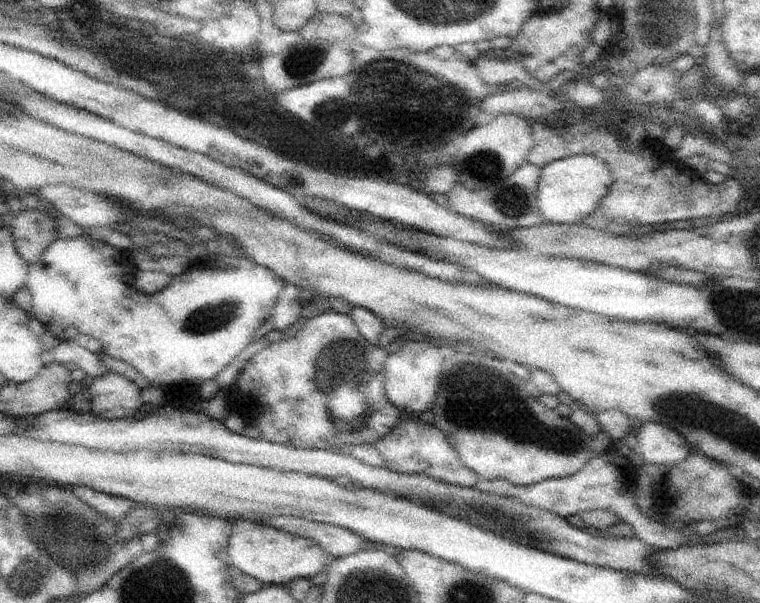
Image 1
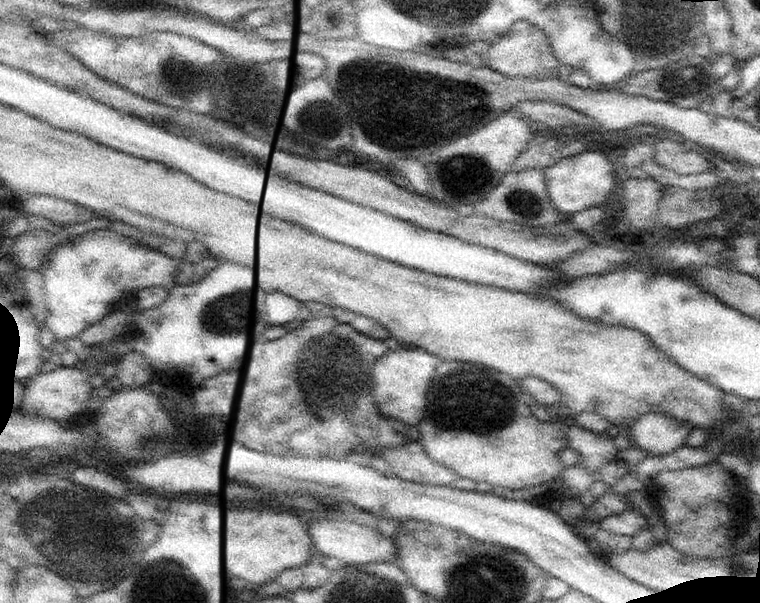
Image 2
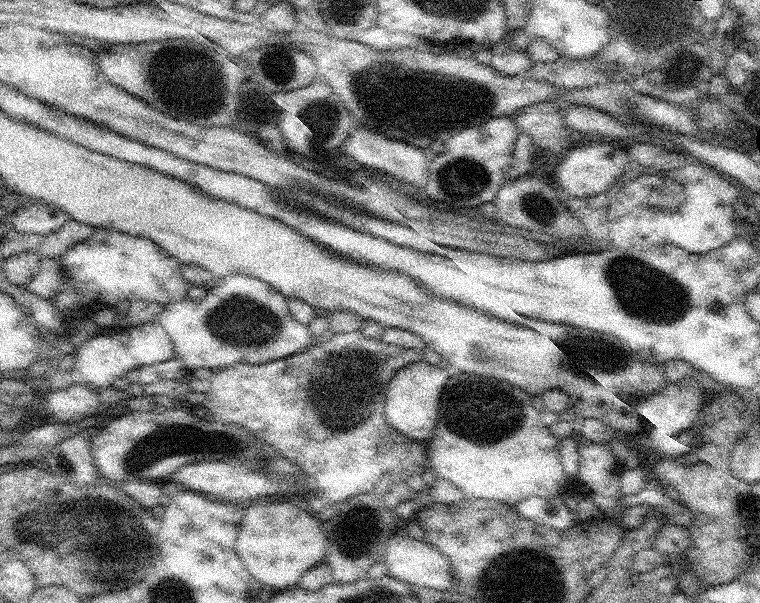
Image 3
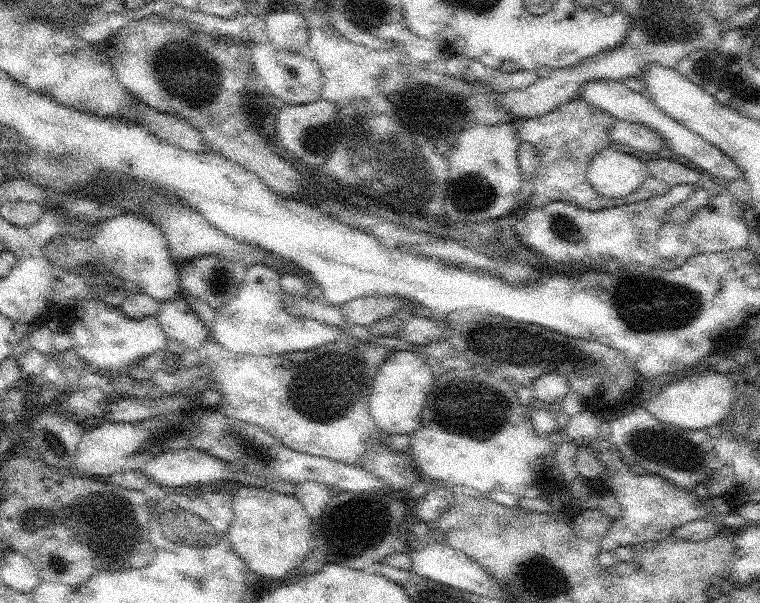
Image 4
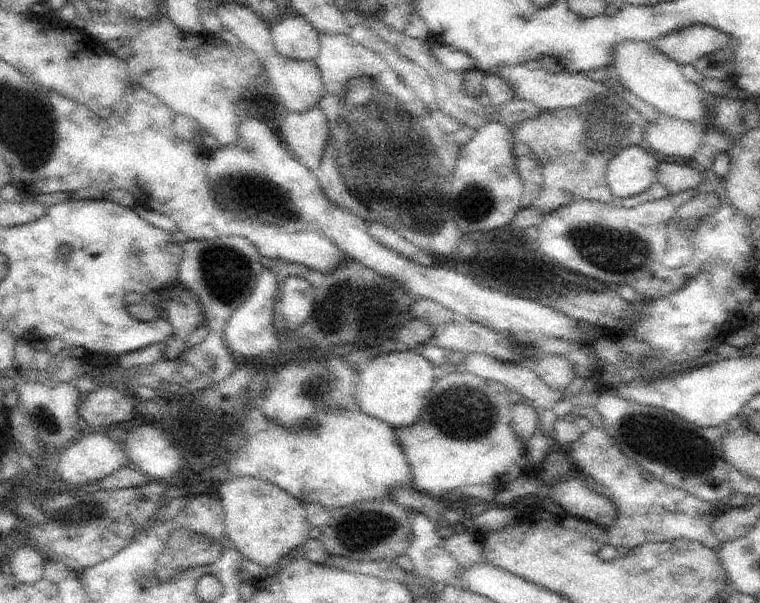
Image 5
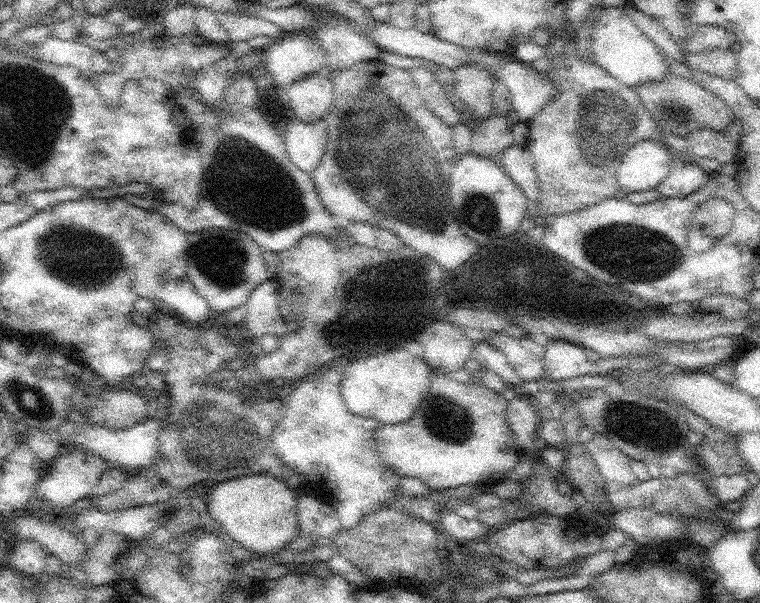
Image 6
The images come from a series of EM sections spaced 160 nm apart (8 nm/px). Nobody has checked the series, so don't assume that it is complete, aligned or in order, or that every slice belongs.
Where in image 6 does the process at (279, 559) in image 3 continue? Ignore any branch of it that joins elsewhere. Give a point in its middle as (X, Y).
(261, 512)

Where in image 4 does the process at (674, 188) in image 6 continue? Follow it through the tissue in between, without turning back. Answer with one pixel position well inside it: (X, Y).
(665, 169)

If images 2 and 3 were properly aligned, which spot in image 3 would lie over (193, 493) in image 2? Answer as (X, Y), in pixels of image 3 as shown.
(191, 499)

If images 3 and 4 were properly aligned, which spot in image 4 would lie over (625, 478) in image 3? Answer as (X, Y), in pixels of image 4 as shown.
(616, 471)

